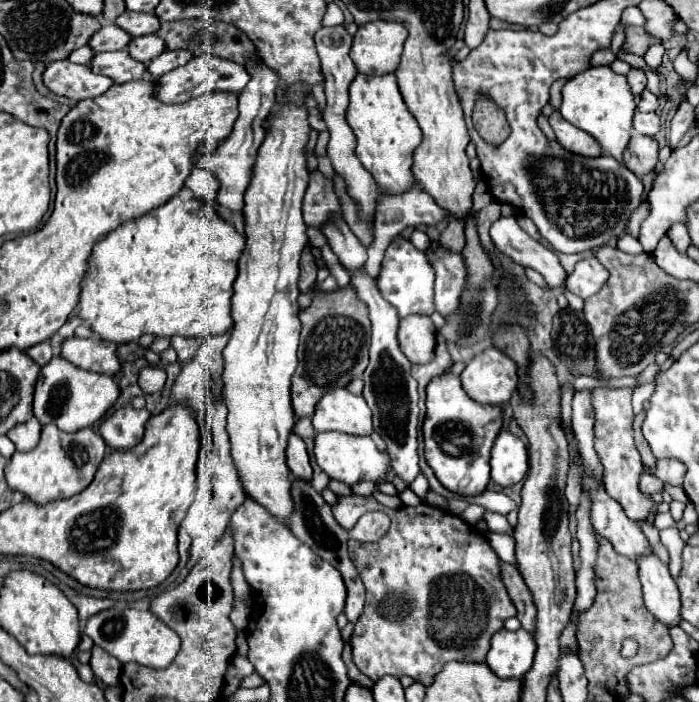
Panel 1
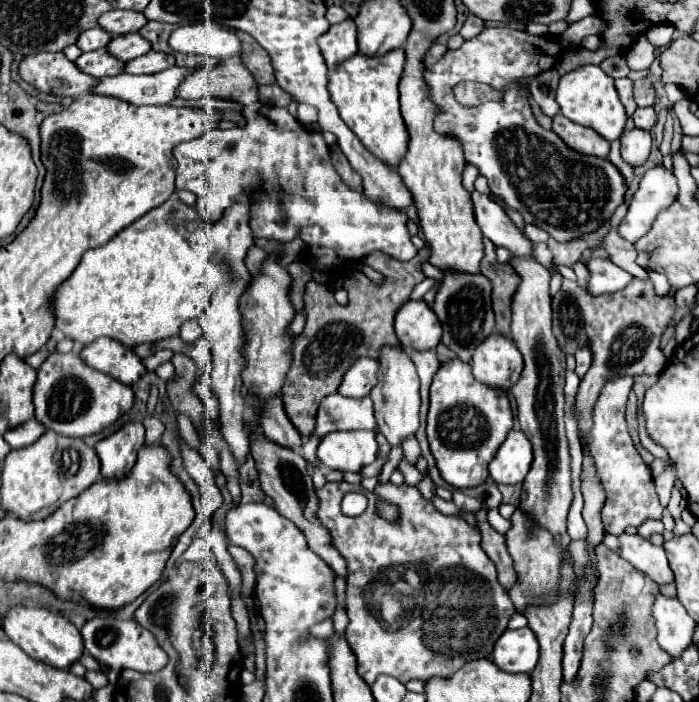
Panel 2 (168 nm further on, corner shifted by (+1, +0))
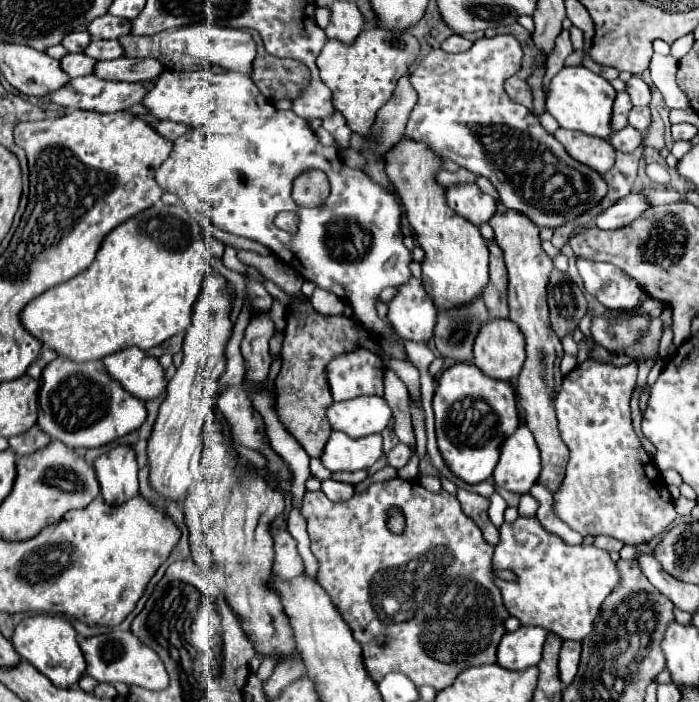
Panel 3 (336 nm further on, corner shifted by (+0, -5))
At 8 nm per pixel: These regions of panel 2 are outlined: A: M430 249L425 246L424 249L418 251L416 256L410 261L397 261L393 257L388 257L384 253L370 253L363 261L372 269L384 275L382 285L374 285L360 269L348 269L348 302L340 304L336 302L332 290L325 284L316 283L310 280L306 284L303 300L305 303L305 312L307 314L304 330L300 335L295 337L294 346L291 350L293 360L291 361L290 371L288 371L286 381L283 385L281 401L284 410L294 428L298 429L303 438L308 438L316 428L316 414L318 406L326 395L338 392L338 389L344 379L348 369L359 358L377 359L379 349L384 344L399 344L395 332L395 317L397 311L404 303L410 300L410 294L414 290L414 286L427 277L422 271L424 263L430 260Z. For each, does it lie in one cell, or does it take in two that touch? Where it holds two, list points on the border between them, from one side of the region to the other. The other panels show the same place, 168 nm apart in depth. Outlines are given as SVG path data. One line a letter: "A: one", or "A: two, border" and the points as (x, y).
A: one

